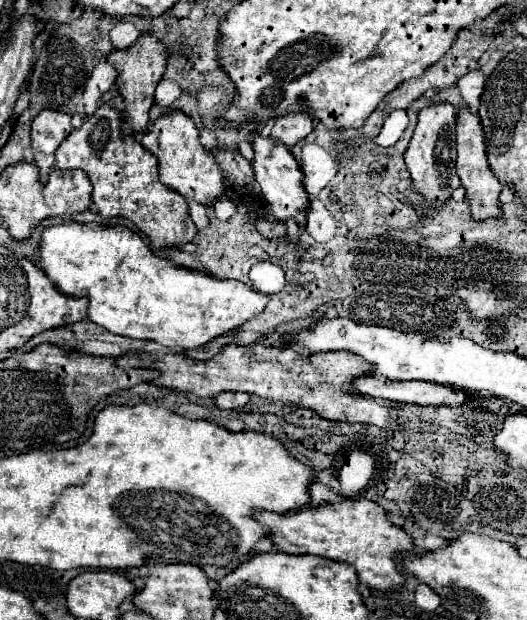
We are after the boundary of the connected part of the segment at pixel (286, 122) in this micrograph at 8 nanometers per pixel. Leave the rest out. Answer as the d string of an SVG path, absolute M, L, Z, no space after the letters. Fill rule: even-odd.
M303 110L303 112L291 112L285 116L279 116L275 120L275 128L271 130L271 136L279 138L287 146L295 146L311 130L313 130L313 120L307 114L307 110Z

